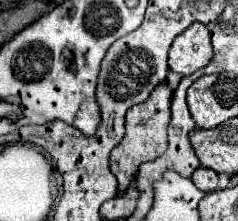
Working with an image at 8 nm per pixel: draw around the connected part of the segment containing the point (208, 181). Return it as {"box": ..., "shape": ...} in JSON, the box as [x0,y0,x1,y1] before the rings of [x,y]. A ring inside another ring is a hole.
{"box":[191,167,219,193],"shape":[[[199,167],[191,181],[195,183],[197,189],[205,191],[205,193],[211,193],[211,191],[217,191],[219,189],[219,175],[213,171],[213,169],[207,169],[207,167]]]}

